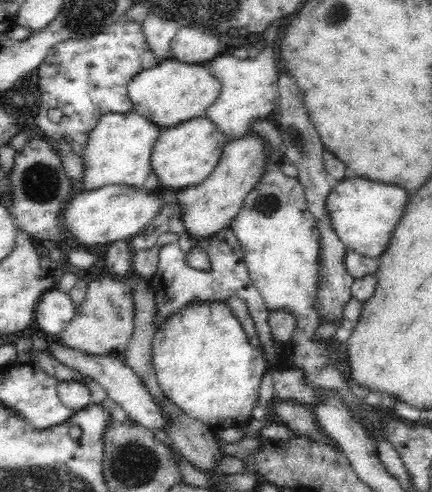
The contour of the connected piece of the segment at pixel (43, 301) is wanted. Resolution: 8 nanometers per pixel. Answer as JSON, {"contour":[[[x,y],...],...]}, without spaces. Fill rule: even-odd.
{"contour":[[[58,288],[46,291],[36,304],[34,310],[35,329],[59,336],[73,320],[76,305],[67,292]]]}

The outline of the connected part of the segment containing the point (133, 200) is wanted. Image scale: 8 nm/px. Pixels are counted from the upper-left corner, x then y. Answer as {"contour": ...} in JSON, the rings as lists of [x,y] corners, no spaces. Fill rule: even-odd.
{"contour":[[[102,186],[98,190],[76,193],[69,198],[62,210],[61,218],[64,230],[70,232],[72,239],[76,239],[82,246],[96,246],[110,244],[118,240],[131,239],[140,234],[146,226],[162,210],[164,202],[157,191],[146,191],[132,186]]]}

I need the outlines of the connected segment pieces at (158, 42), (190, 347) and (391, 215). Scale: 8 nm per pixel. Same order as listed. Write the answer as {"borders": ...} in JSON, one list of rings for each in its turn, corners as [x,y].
{"borders":[[[[150,14],[142,22],[142,34],[146,35],[146,41],[153,54],[161,61],[168,59],[172,38],[179,31],[176,20],[168,20],[158,14]]],[[[202,300],[180,308],[168,321],[165,320],[162,327],[157,328],[153,336],[153,367],[164,396],[184,414],[209,427],[238,425],[244,428],[252,418],[262,375],[271,366],[248,341],[249,337],[226,301]]],[[[346,178],[332,187],[326,197],[326,210],[330,215],[334,232],[352,251],[377,259],[389,245],[391,234],[402,218],[408,202],[406,190],[398,186],[386,186],[370,182],[366,178]]]]}

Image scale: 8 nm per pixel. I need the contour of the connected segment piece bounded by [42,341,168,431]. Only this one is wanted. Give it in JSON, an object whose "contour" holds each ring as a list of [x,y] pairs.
{"contour":[[[54,341],[48,344],[46,350],[48,354],[62,364],[69,366],[72,370],[78,370],[84,377],[90,377],[94,379],[100,386],[104,387],[107,392],[107,396],[114,402],[117,402],[126,411],[128,418],[134,423],[138,423],[150,430],[154,431],[164,429],[164,426],[168,424],[166,415],[162,413],[156,397],[150,395],[150,391],[144,386],[144,381],[136,374],[136,371],[124,363],[123,358],[113,356],[102,356],[98,354],[86,354],[80,350],[74,350],[68,348],[65,344]]]}

